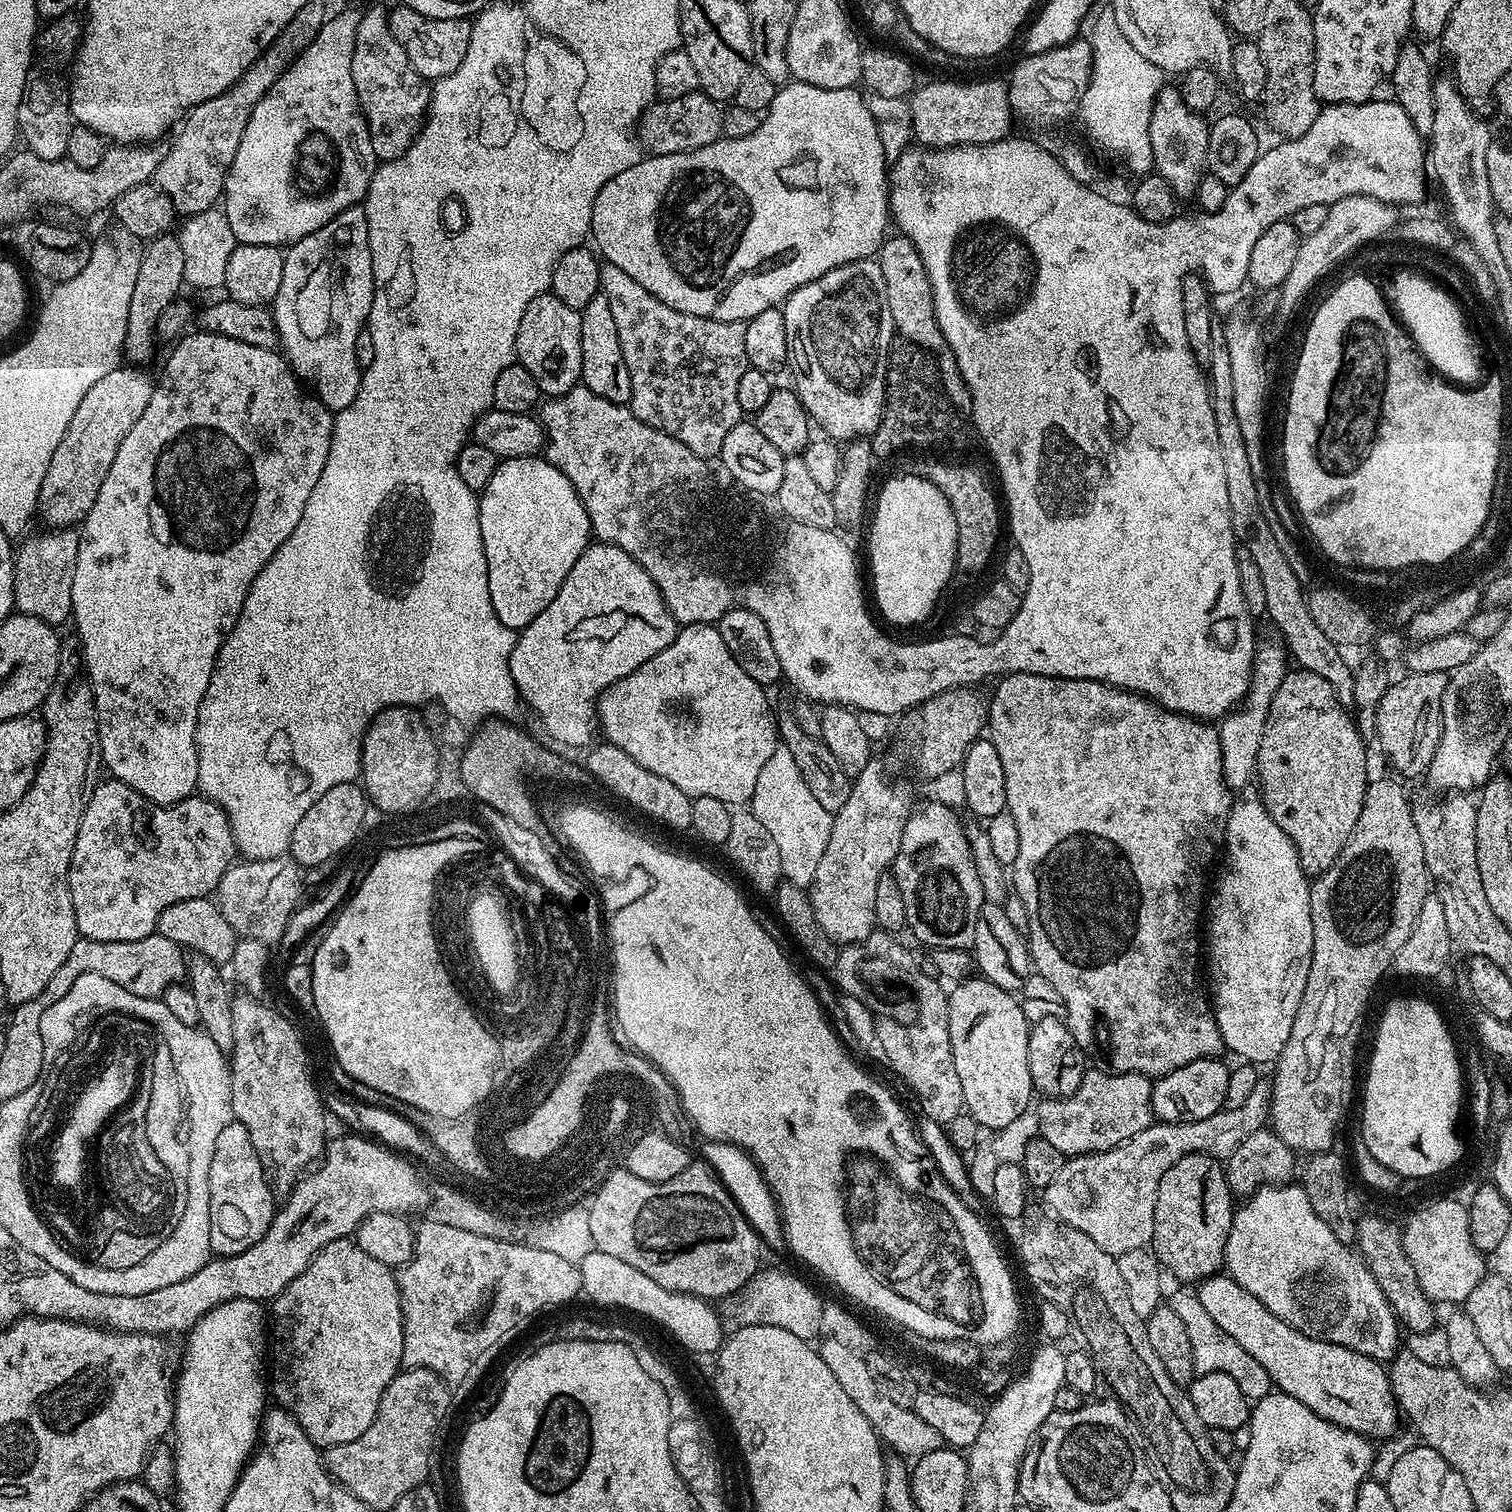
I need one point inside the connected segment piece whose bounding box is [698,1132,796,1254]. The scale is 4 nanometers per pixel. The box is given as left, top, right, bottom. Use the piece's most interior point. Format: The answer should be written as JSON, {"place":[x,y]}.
{"place":[739,1168]}

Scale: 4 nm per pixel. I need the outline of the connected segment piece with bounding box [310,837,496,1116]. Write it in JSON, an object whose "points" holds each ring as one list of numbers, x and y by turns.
{"points":[[457,837,444,840,444,844,428,844,427,846,406,846,404,852,391,852,391,854,382,854,382,859,374,862,372,866,372,876,366,877,363,886,358,886,358,895,356,900,352,900,348,904,348,909,342,910,342,915,336,920,333,919,327,925,328,933,326,938,322,938,322,946,318,946,311,953,310,963,312,965,312,985,314,986,314,1002,311,1007,320,1015,320,1024,324,1027,324,1032,328,1035,328,1044,332,1047,332,1052,336,1055,339,1071,350,1074,350,1078,358,1078,358,1082,362,1083,368,1080,368,1084,376,1084,376,1088,384,1088,384,1092,392,1092,392,1096,400,1096,403,1100,412,1100,412,1104,420,1104,420,1108,428,1108,428,1112,444,1112,444,1116,456,1116,456,1112,464,1112,464,1108,476,1104,476,1100,480,1100,480,1096,484,1096,484,1092,488,1092,490,1086,490,1078,492,1077,492,1063,495,1062,494,1045,492,1040,488,1040,488,1036,484,1036,484,1031,480,1028,480,1024,476,1024,476,1020,472,1020,472,1016,468,1016,468,1008,464,1008,464,1004,460,1004,460,1000,456,1000,456,992,452,992,452,984,448,984,448,976,444,976,444,968,440,968,440,960,436,960,436,948,432,948,432,932,428,932,428,892,432,892,432,876,436,876,436,868,440,868,440,864,444,864,444,860,452,860,452,856,457,856,459,852,468,852,468,844,460,844]]}

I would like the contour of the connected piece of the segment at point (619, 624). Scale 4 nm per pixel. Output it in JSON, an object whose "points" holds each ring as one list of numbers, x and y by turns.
{"points":[[592,542,578,558,578,562,574,562,574,566,570,566,570,574,566,574,566,582,562,582,558,594,554,594,554,602,550,602,550,606,546,606,546,610,542,610,542,614,538,614,538,618,534,618,534,622,530,622,525,628,519,629,516,645,508,659,510,674,514,678,514,686,519,699,523,703,525,700,536,711,537,718,544,723,545,730,557,740,557,742,555,741,557,745,565,744,568,748,585,747,584,749,587,749,593,743,594,737,592,735,595,732,597,735,598,732,598,701,600,695,614,682,634,674,634,670,638,670,638,666,642,666,642,662,650,662,650,658,654,658,654,654,666,650,666,646,670,646,670,642,674,642,677,631,676,619,673,618,670,610,665,606,658,586,654,586,650,574,646,574,646,570,642,570,640,563,634,558,630,558,630,554,626,554,626,550,622,550,618,546]]}

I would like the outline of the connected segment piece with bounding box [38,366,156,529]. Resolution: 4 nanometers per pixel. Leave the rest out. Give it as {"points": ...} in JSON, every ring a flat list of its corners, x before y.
{"points":[[140,366,115,368,90,386,86,398,78,402,78,410,74,410,74,418,70,418,70,426,66,426,66,434,62,442,58,442,58,450,54,450,54,458,50,458,46,478,42,478,38,512,41,517,44,515,48,523,45,525,53,529,71,528,83,521,98,498,98,490,102,490,106,474,110,474,118,446,122,446,134,422,138,422,146,406,150,406,155,389,153,373,151,376]]}

